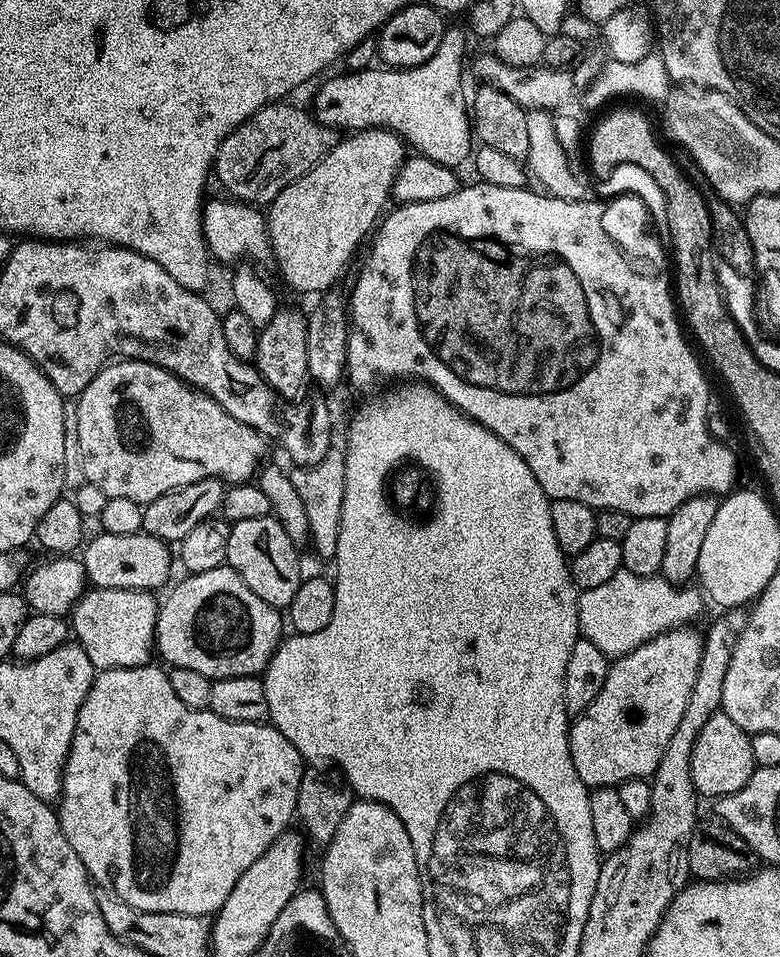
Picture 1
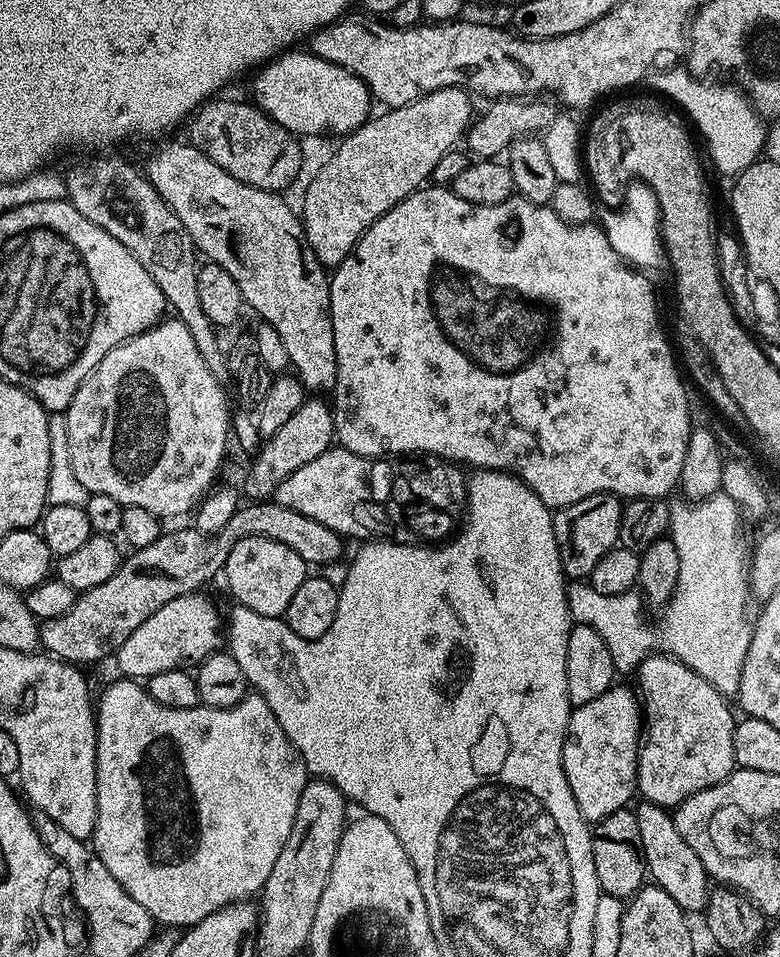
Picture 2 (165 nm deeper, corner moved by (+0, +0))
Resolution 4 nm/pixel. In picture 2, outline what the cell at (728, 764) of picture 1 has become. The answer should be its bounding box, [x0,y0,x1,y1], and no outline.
[634,654,737,810]

